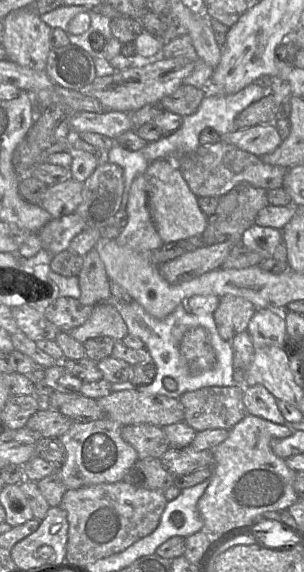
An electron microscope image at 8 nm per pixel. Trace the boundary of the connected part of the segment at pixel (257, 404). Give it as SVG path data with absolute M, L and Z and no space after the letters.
M263 385L245 387L243 404L248 410L248 414L285 425L286 420L278 408L277 399Z

